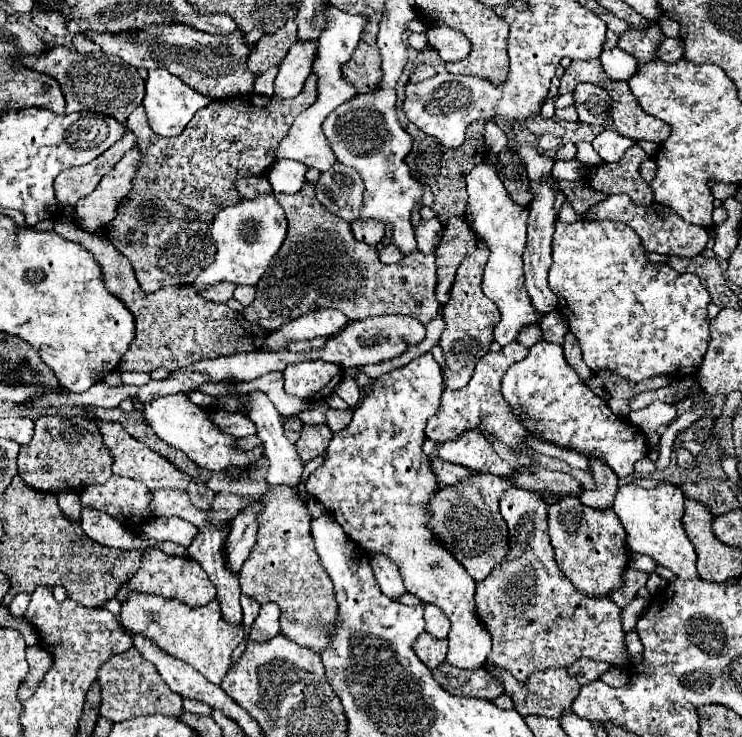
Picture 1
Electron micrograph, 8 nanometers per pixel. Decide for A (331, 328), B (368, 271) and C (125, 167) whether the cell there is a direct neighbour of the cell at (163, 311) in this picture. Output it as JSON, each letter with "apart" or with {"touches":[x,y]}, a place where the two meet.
{"A":{"touches":[267,338]},"B":{"touches":[255,322]},"C":{"touches":[83,229]}}

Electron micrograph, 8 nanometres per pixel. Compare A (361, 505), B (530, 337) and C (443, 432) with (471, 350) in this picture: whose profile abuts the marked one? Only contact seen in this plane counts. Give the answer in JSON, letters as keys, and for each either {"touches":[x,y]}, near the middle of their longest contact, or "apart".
{"A":{"touches":[444,379]},"B":"apart","C":{"touches":[471,376]}}

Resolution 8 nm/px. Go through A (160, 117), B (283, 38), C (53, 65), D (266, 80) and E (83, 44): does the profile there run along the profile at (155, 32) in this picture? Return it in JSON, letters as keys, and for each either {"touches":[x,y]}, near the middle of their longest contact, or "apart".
{"A":{"touches":[182,81]},"B":{"touches":[246,62]},"C":{"touches":[119,57]},"D":{"touches":[253,84]},"E":{"touches":[92,40]}}

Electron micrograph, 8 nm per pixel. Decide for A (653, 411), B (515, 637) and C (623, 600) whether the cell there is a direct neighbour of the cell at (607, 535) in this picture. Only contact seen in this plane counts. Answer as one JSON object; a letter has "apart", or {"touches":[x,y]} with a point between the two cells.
{"A":"apart","B":{"touches":[559,566]},"C":{"touches":[621,583]}}

